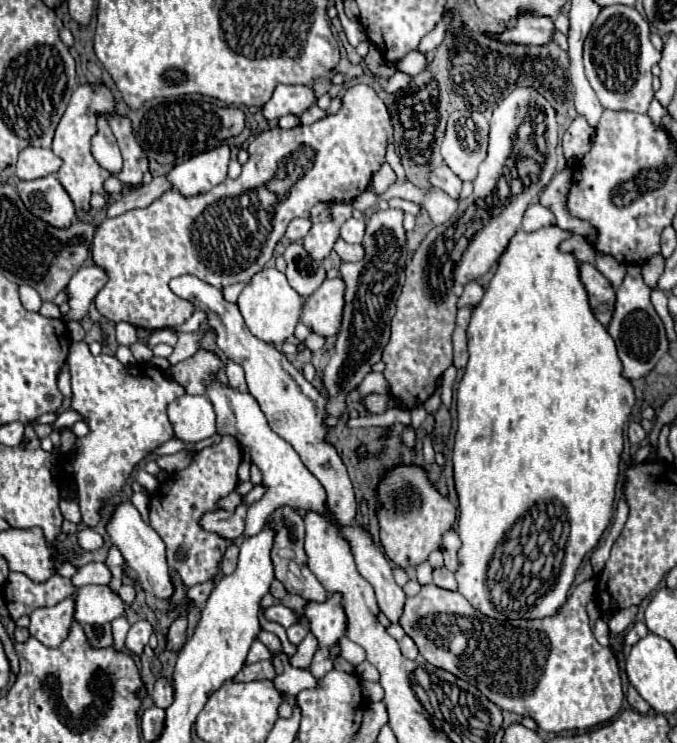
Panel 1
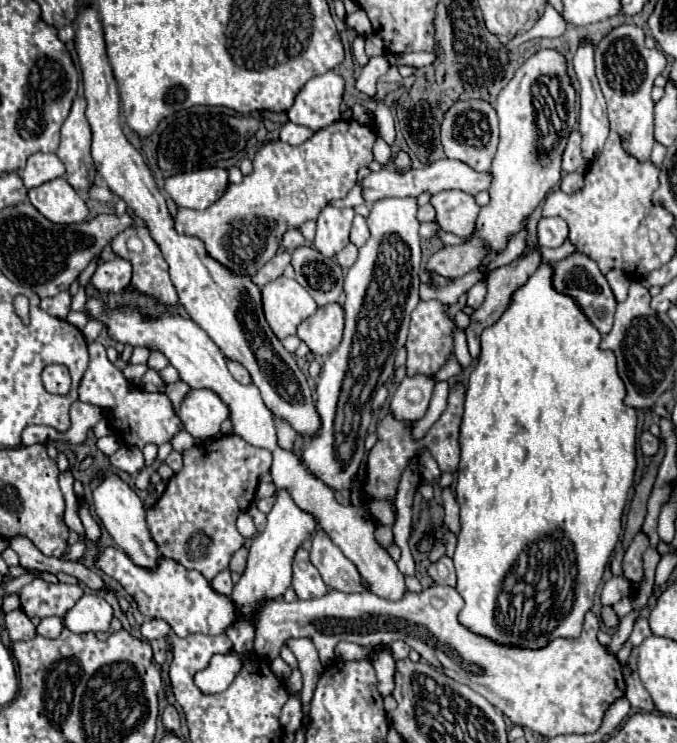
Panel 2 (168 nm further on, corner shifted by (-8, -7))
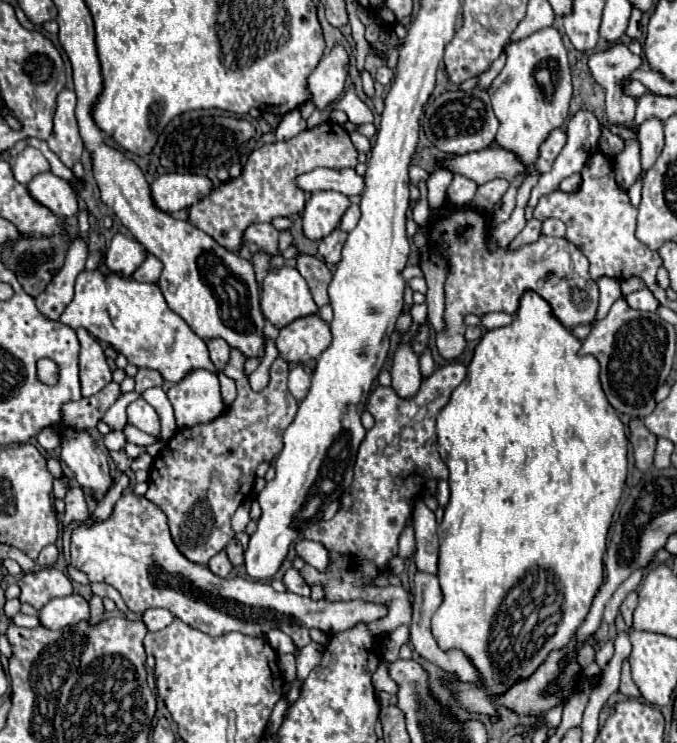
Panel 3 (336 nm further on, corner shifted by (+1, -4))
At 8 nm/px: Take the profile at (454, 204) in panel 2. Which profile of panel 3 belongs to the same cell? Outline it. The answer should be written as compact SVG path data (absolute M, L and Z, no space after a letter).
M455 175L449 189L447 189L447 197L449 201L453 201L453 205L457 207L471 207L471 201L475 197L475 191L477 191L477 183L463 177L463 175Z

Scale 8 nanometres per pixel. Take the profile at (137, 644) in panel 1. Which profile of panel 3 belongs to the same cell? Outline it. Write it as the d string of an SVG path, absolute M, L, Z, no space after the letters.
M147 609L143 613L143 621L145 621L145 625L147 625L149 631L159 631L159 629L171 625L173 619L175 617L167 609Z

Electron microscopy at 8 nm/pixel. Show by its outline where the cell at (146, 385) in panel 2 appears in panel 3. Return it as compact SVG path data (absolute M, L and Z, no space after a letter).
M207 369L189 371L167 391L167 397L175 409L177 427L211 421L221 409L225 409L217 373Z

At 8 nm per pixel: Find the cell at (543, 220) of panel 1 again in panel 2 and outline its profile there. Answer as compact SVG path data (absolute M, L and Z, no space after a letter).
M540 218L538 222L538 244L558 248L568 236L568 226L562 218Z

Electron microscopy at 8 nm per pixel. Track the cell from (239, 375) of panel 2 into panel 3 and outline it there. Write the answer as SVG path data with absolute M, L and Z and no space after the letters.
M215 337L215 339L207 339L207 349L209 349L209 357L213 361L213 365L217 367L217 371L221 371L221 365L225 365L225 361L229 361L229 345L225 339Z

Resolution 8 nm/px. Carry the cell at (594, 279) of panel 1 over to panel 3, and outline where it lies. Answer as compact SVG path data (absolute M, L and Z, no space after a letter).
M443 205L437 209L437 217L429 227L429 241L441 251L447 261L445 279L445 327L437 333L437 349L441 357L453 361L459 359L465 349L465 323L463 317L469 313L485 315L493 311L507 311L515 315L523 293L533 291L551 305L553 317L565 327L585 325L593 321L599 301L597 283L589 277L587 257L567 239L555 239L541 235L535 243L521 245L519 249L491 249L491 231L487 217L469 207L457 209Z

